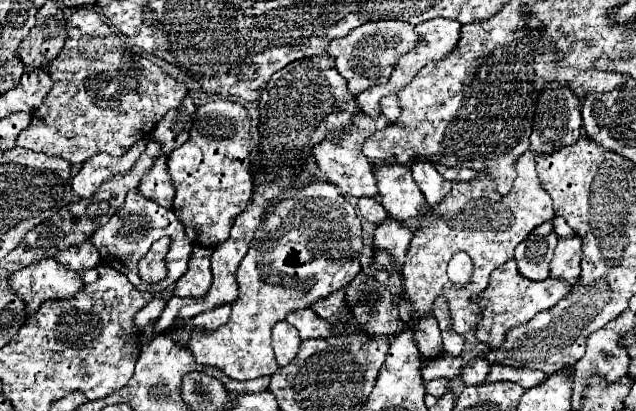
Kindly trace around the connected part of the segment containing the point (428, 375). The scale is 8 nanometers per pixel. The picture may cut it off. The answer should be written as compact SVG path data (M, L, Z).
M447 353L439 355L439 359L427 363L423 359L423 381L433 381L433 379L455 379L461 373L461 359L459 357L451 357Z

